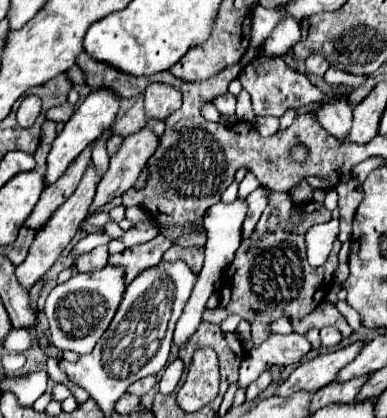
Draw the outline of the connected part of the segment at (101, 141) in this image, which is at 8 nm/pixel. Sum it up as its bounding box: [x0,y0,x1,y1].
[92,137,109,174]

